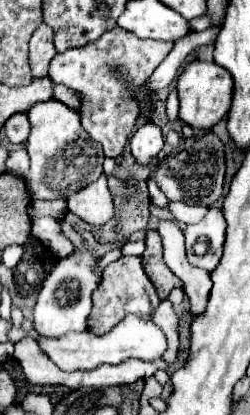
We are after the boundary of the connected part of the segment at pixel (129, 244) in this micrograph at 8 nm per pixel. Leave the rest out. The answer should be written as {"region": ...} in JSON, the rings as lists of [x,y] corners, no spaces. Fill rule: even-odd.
{"region":[[[127,241],[121,251],[125,256],[141,256],[145,250],[145,241]]]}

